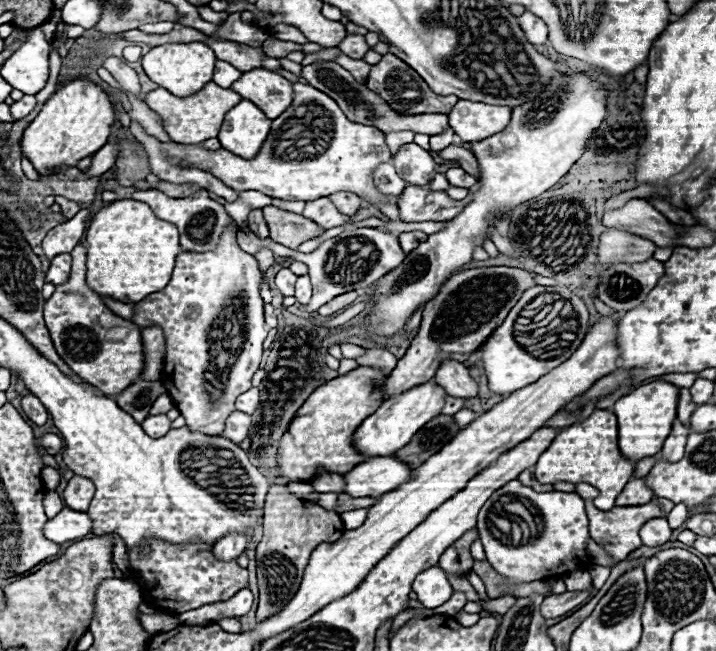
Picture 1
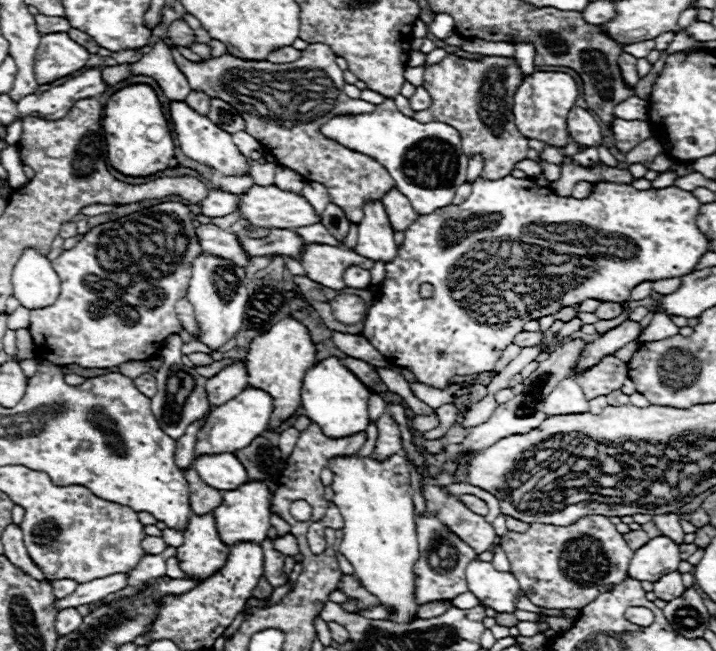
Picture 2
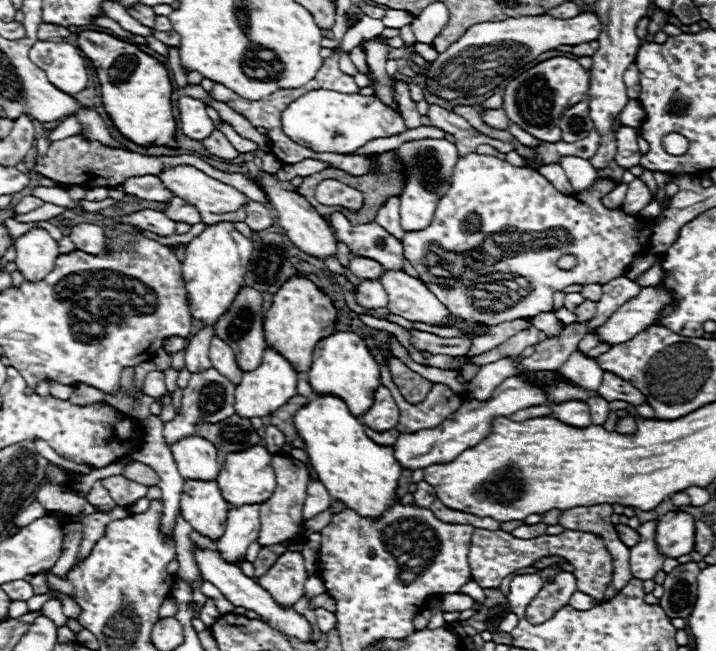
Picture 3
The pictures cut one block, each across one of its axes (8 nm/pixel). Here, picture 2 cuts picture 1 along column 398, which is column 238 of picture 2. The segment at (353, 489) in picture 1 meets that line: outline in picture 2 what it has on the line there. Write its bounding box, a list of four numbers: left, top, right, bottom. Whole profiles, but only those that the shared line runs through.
[192,454,248,490]

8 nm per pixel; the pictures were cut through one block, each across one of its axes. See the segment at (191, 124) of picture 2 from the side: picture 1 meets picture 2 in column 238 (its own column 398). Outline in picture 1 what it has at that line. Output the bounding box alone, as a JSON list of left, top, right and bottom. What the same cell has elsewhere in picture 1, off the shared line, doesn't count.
[392,142,434,186]

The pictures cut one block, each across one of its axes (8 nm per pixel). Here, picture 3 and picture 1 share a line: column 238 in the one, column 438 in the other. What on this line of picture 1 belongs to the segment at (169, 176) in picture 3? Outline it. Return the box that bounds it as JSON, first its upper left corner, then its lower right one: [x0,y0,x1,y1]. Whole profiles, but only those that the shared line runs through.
[398,186,472,222]

